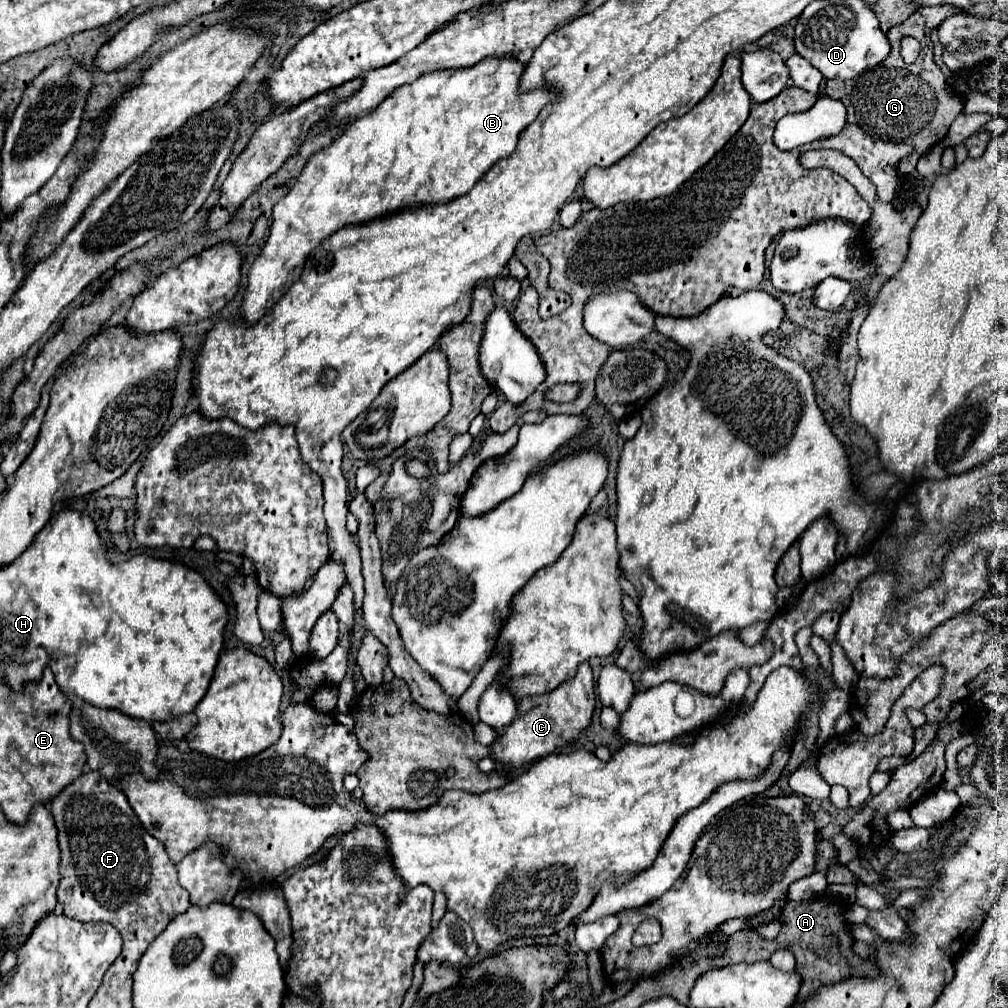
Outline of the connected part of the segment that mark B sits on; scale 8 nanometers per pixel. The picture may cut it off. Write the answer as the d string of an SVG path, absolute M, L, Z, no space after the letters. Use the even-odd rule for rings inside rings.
M491 55L473 67L437 69L425 73L413 83L397 87L381 103L381 107L377 107L377 111L365 115L365 119L355 119L339 139L333 139L329 147L313 153L291 191L273 207L271 235L249 271L249 285L241 305L241 315L245 321L255 323L261 313L273 307L277 299L281 299L283 289L301 271L309 251L341 227L371 221L411 205L443 203L465 195L493 163L507 157L515 149L519 131L535 121L545 105L555 103L555 99L561 97L561 93L549 85L519 91L523 71L525 63L519 59L509 55Z

